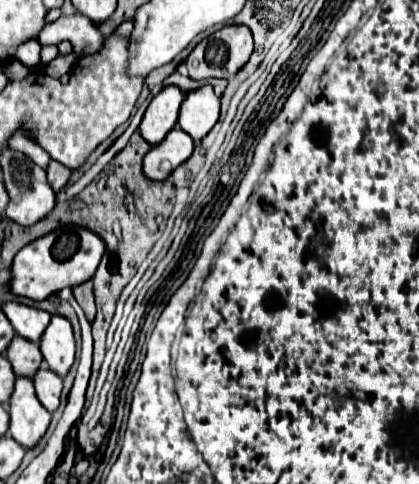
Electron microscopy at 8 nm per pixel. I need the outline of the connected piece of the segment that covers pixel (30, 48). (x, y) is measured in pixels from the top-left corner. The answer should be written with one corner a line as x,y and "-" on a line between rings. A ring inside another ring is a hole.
30,39
30,43
22,43
16,51
16,59
20,59
24,65
38,65
40,63
40,43
38,39

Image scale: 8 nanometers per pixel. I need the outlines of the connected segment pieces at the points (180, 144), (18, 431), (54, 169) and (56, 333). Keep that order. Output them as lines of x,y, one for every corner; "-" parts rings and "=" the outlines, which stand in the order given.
174,127
158,145
154,145
144,157
144,175
152,181
166,179
180,163
192,155
194,143
190,135
=
16,377
10,397
10,435
24,447
34,447
50,425
50,411
36,397
34,381
=
50,161
50,163
48,163
46,175
48,175
48,183
50,183
50,187
54,189
54,193
58,193
58,191
66,185
70,173
72,173
72,171
70,171
66,165
58,163
58,161
=
52,315
50,325
40,339
40,351
44,355
46,367
50,367
60,377
66,377
74,363
74,335
66,317

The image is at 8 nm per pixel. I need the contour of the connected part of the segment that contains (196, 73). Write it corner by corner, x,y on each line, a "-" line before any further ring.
244,25
222,27
220,31
212,33
208,39
200,41
194,47
194,51
188,55
186,65
188,65
190,77
192,79
208,79
208,77
230,79
246,65
246,61
252,55
252,49
254,49
254,43
252,43
252,33
248,27
244,27

